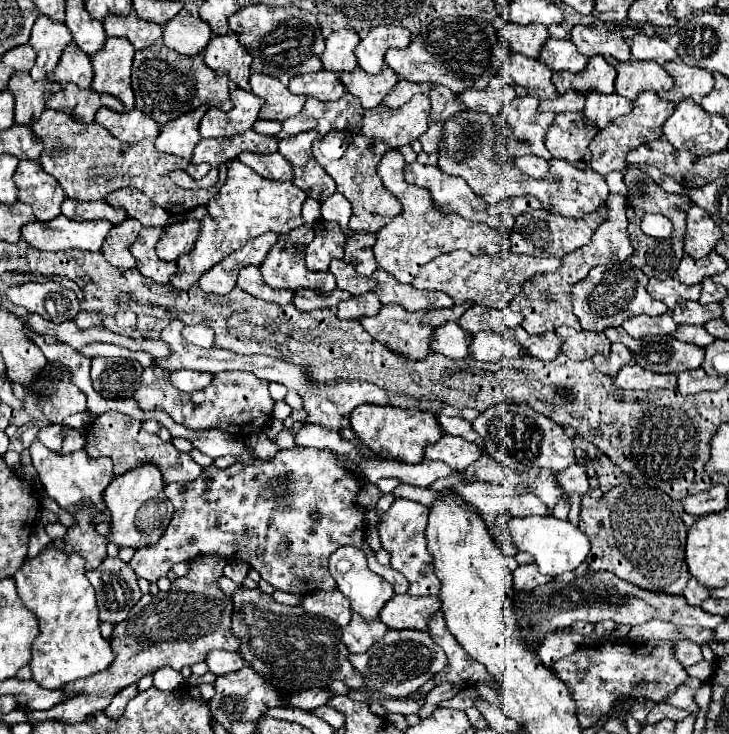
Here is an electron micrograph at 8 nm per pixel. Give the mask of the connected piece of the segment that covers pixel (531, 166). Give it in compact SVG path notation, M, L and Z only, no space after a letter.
M527 157L529 161L525 163L527 167L525 167L525 171L531 175L531 177L535 177L535 179L541 179L543 175L547 175L547 171L549 171L549 165L547 165L547 161L543 161L543 159L537 159L537 157Z

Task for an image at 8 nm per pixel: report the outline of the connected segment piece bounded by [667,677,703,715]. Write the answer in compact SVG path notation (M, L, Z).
M693 677L687 679L687 683L683 683L683 687L679 687L679 691L675 691L675 695L671 695L671 699L667 699L667 703L689 711L691 715L699 713L699 705L695 703L695 693L701 689L703 681L693 681Z

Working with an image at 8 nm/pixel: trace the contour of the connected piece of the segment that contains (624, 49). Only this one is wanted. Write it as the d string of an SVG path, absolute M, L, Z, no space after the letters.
M575 25L571 29L571 41L577 45L579 53L583 53L587 57L591 57L591 55L611 55L619 61L631 59L631 49L619 33L597 31L593 27Z

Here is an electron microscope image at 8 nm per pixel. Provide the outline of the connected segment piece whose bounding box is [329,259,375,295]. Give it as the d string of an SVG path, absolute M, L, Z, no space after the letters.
M335 259L329 265L329 271L335 275L337 279L337 287L349 291L351 295L363 295L367 291L375 289L375 281L369 277L363 277L361 273L357 273L349 263Z

